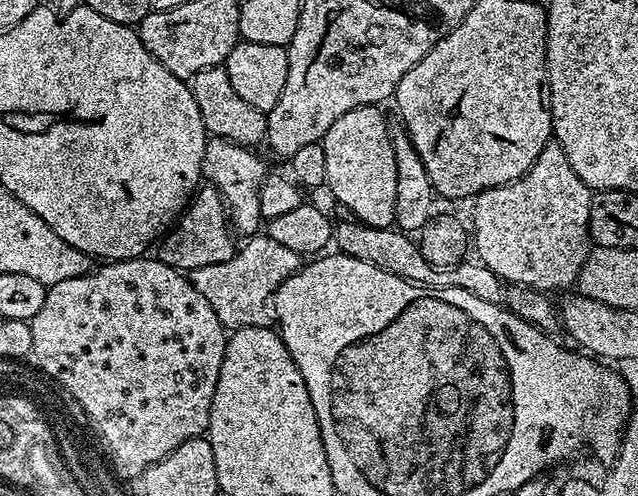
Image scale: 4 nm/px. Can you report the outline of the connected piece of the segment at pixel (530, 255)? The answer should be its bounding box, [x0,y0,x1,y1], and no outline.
[472,143,592,295]

